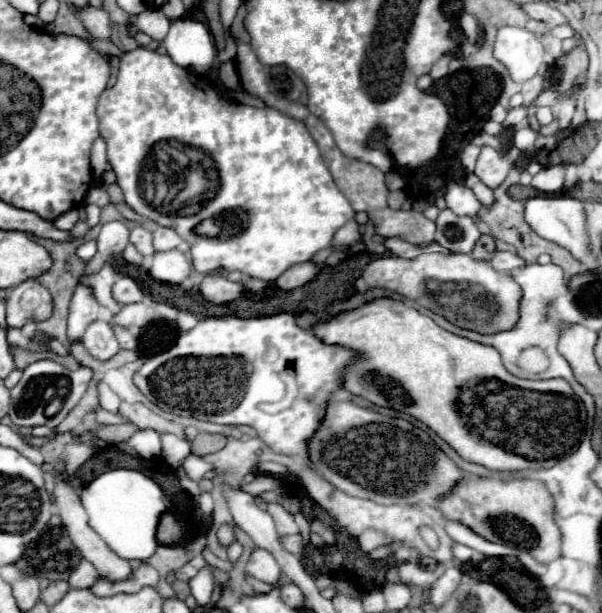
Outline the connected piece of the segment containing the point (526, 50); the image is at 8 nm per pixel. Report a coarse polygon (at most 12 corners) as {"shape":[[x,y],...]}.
{"shape":[[498,30],[494,58],[512,80],[538,72],[544,46],[530,30]]}

